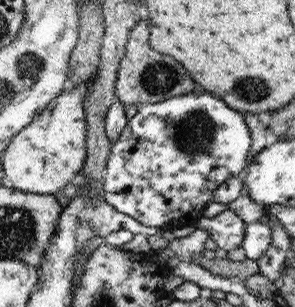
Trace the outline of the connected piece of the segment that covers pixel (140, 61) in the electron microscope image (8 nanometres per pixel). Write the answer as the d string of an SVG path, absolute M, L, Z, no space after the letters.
M140 20L130 32L127 44L125 45L124 58L120 63L117 81L114 90L117 101L125 106L136 106L146 103L164 102L164 99L175 98L176 96L191 94L194 89L194 81L184 71L184 67L174 61L172 57L164 57L150 49L150 35L148 23Z

